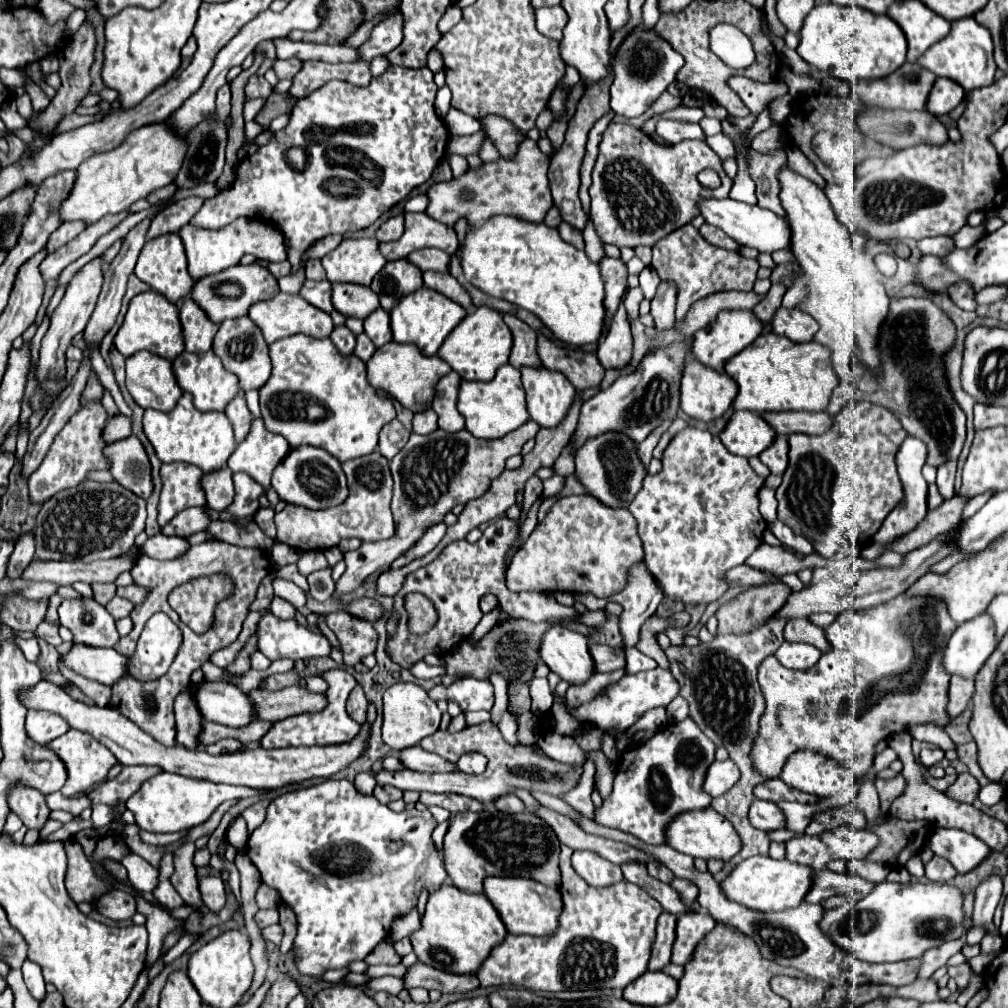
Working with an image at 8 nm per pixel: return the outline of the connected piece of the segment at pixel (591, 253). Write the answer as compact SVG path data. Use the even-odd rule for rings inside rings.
M588 220L588 228L584 230L584 242L586 242L586 248L584 248L584 252L586 252L586 256L592 260L592 262L600 262L606 254L604 254L604 244L600 244L600 238L596 236L596 232L592 232L592 222Z

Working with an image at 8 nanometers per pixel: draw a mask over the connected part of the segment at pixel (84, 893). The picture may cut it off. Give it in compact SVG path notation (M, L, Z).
M68 840L68 843L64 843L64 846L68 858L66 890L68 890L68 894L74 902L78 902L78 904L90 902L92 896L96 896L96 892L100 892L100 888L104 888L106 892L112 890L110 884L96 878L94 868L88 862L80 844Z

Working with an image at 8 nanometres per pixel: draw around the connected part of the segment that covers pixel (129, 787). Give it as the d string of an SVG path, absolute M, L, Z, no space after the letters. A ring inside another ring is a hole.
M122 766L122 772L108 780L98 784L92 792L86 796L92 804L116 804L120 800L128 800L144 780L160 774L162 770L156 766Z

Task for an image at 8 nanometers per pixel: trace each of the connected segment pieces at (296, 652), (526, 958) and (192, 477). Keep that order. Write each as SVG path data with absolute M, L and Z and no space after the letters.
M270 612L260 620L260 648L266 658L320 658L330 656L330 642L320 634L300 626L296 620L278 620Z
M562 844L560 894L564 906L558 916L556 932L552 936L506 934L474 974L482 988L506 984L544 992L626 988L636 976L646 972L656 920L662 914L660 904L626 880L604 888L590 886L574 872L570 854L572 850Z
M170 462L162 464L162 494L158 506L158 524L164 526L176 512L190 506L204 506L206 498L200 488L200 476L204 474L200 468L186 462Z

